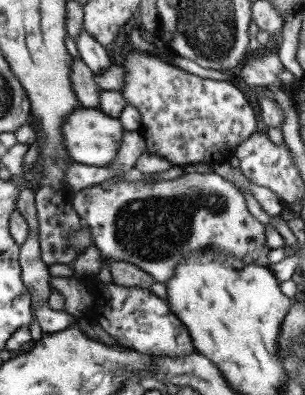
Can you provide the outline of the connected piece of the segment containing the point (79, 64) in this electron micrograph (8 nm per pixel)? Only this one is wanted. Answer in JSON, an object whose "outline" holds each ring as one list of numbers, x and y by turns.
{"outline":[[82,58,74,59,72,62,71,78,73,78,73,91,81,105,85,108,100,109,101,94,104,90,95,81,93,69,85,64]]}

